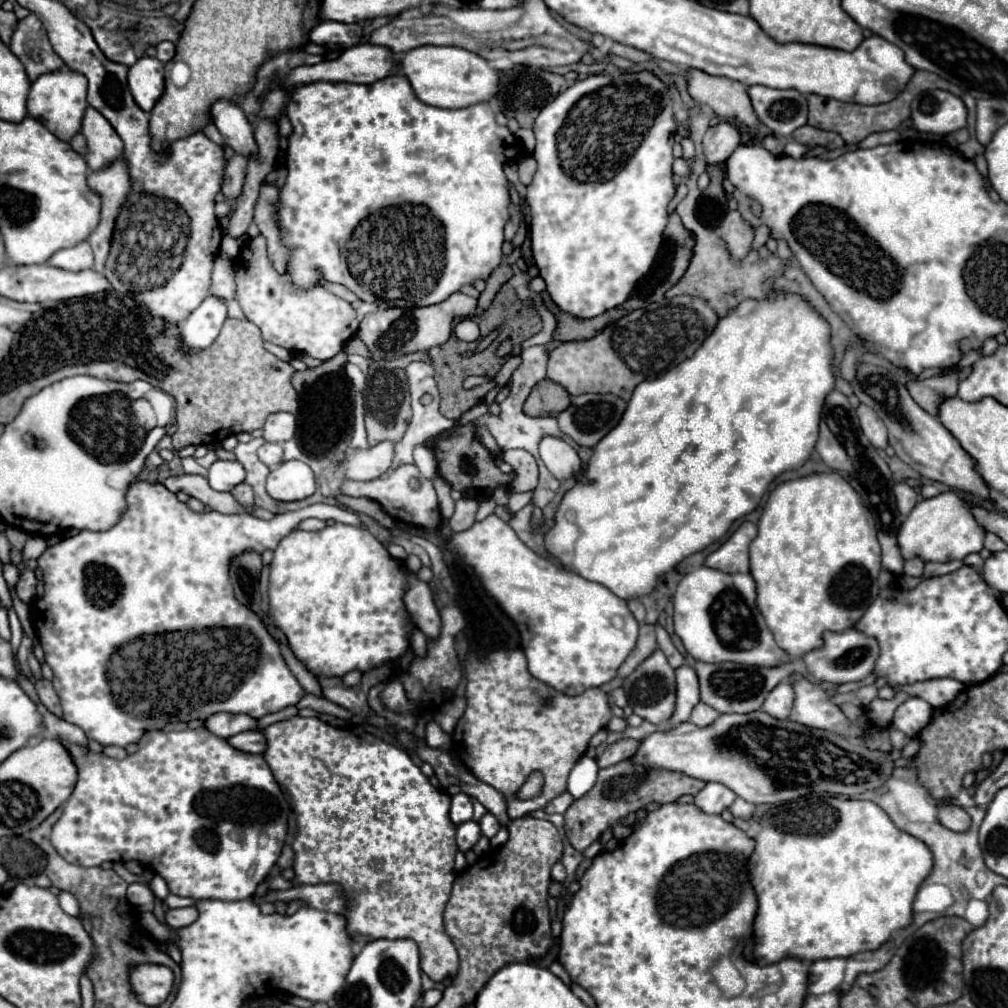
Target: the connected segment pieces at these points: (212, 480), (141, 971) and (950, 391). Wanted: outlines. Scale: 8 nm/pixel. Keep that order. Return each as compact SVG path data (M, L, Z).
M217 459L209 467L209 485L217 491L231 491L235 485L243 483L245 479L245 469L241 467L239 461L221 461Z
M141 963L141 967L133 967L133 971L129 971L129 983L133 983L133 991L141 1003L157 1007L171 993L173 971L165 965Z
M957 371L941 377L931 377L923 381L911 381L907 385L911 397L921 405L929 415L937 417L941 397L955 397L957 395Z

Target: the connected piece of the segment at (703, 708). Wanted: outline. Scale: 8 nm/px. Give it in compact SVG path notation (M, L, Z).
M697 703L697 707L693 707L693 713L691 713L691 723L695 723L697 727L707 727L717 717L719 717L719 711L713 711L713 707L705 703Z

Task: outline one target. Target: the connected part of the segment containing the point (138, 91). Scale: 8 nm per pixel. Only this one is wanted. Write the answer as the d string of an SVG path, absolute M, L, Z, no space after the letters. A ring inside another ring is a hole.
M141 57L133 67L129 67L129 89L135 103L143 111L151 111L159 97L163 95L163 63L157 57Z

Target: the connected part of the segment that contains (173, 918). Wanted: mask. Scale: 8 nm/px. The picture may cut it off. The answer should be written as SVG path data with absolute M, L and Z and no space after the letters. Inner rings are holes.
M183 907L183 909L169 909L165 915L165 921L179 929L179 927L187 927L197 919L197 909L195 907Z

